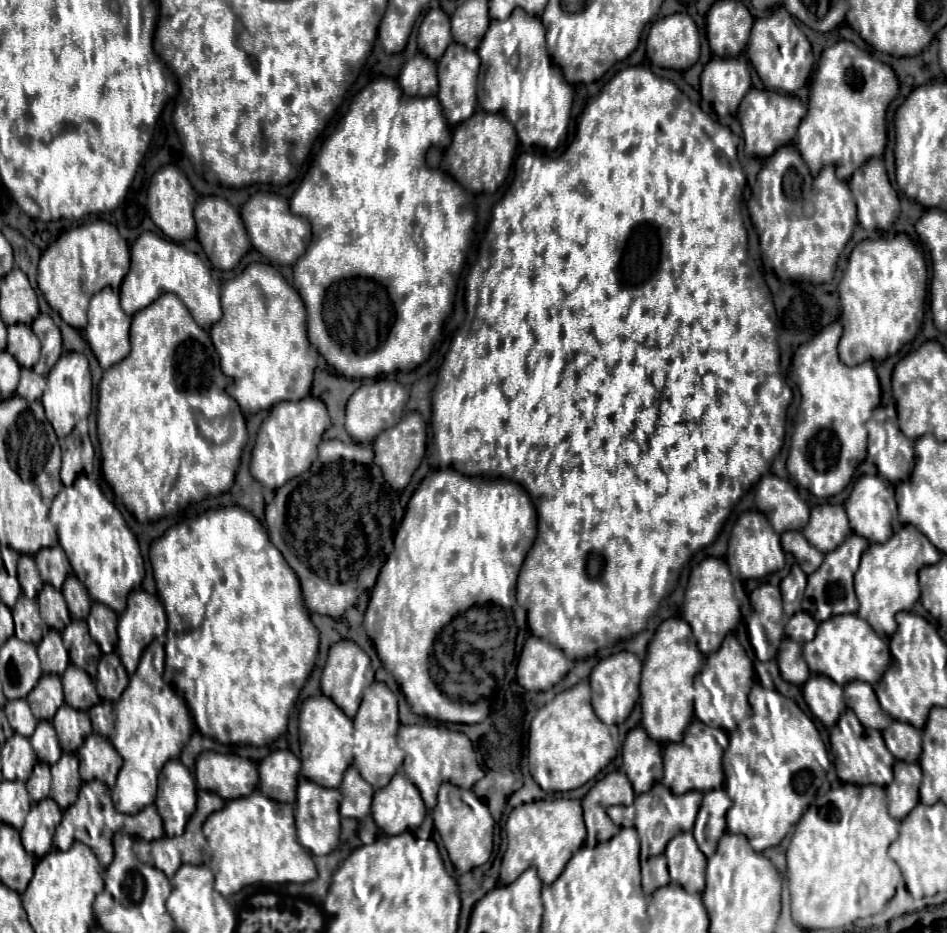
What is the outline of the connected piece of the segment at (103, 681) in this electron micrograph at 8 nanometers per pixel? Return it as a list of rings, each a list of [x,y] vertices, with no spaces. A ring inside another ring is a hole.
[[[117,653],[103,655],[99,661],[99,673],[95,679],[99,697],[107,699],[107,701],[117,701],[121,697],[121,693],[125,691],[127,683],[129,683],[129,677],[127,677],[127,671],[125,671],[119,655]]]

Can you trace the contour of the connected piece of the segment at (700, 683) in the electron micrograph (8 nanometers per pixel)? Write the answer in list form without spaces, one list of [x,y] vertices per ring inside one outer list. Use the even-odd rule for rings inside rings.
[[[727,635],[721,647],[707,656],[703,655],[703,667],[695,676],[695,717],[711,727],[723,727],[733,731],[738,723],[751,713],[748,702],[749,689],[753,685],[753,663],[745,649],[733,635]]]

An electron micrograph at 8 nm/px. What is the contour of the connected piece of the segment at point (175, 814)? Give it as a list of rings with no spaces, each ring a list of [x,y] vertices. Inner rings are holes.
[[[171,759],[165,763],[159,775],[155,807],[163,819],[165,835],[181,835],[195,811],[195,779],[181,761]]]

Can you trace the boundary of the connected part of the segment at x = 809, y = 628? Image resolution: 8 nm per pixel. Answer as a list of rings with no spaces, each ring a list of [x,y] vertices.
[[[799,611],[793,617],[789,617],[785,625],[785,635],[801,645],[809,643],[815,637],[815,631],[817,631],[817,621],[805,611]]]

